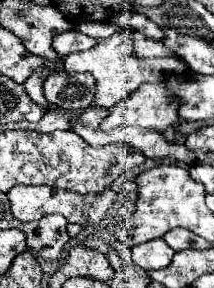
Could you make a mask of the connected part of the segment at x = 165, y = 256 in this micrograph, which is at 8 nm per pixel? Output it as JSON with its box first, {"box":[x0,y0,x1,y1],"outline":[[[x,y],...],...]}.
{"box":[132,239,174,271],"outline":[[[154,239],[142,245],[136,245],[132,249],[132,259],[138,267],[152,271],[152,269],[164,269],[170,265],[174,257],[174,249],[168,247],[164,239]]]}

